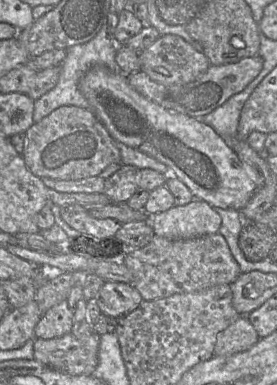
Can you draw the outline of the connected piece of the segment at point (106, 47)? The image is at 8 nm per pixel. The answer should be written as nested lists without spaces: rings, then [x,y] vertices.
[[[105,22],[92,40],[84,44],[74,45],[67,48],[66,57],[60,64],[61,72],[57,85],[52,90],[34,101],[34,123],[39,122],[61,106],[77,106],[94,113],[91,105],[79,88],[80,81],[83,75],[93,66],[104,66],[110,70],[118,71],[116,63],[117,47],[118,45],[108,33],[107,24]]]

